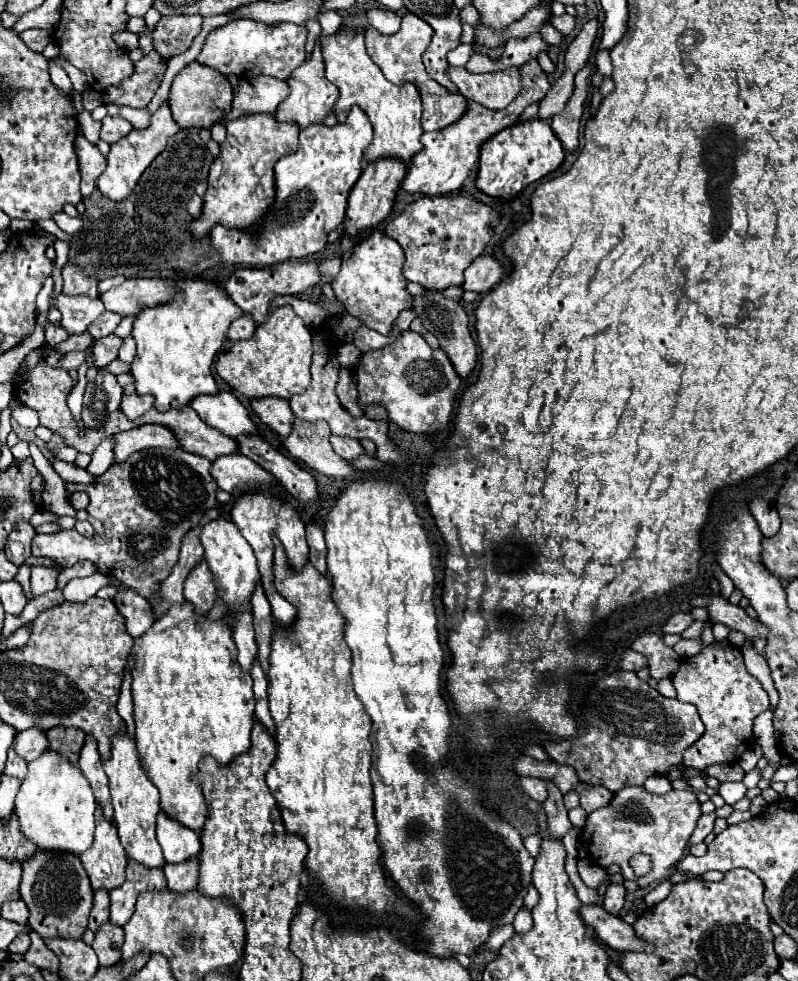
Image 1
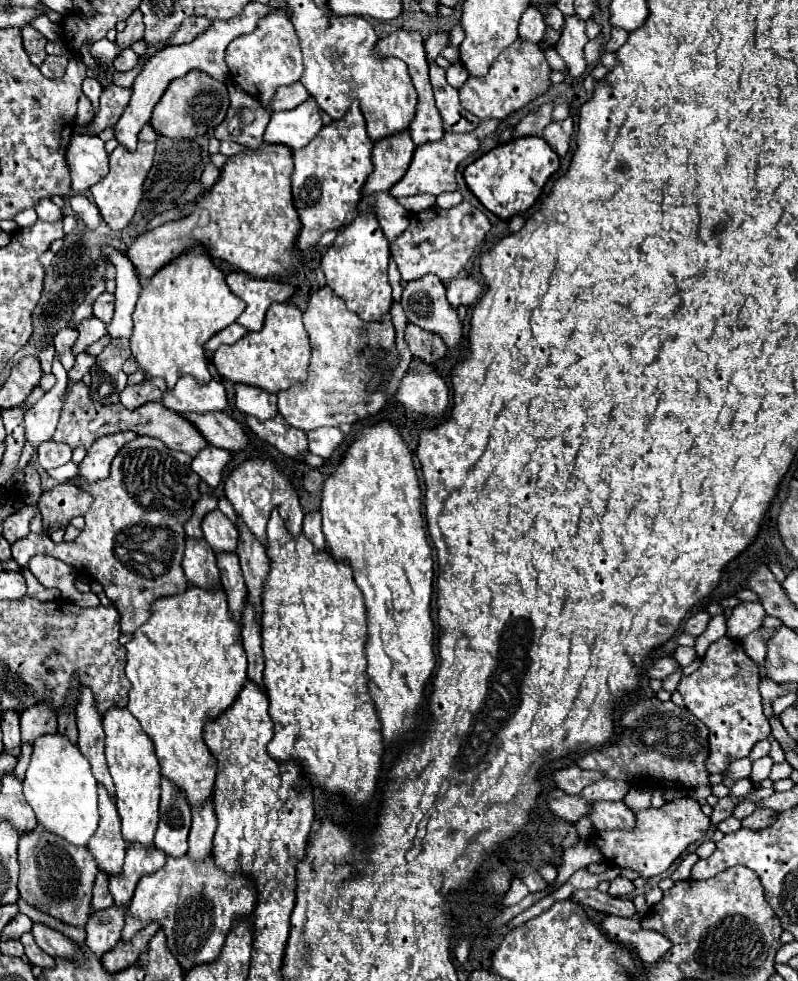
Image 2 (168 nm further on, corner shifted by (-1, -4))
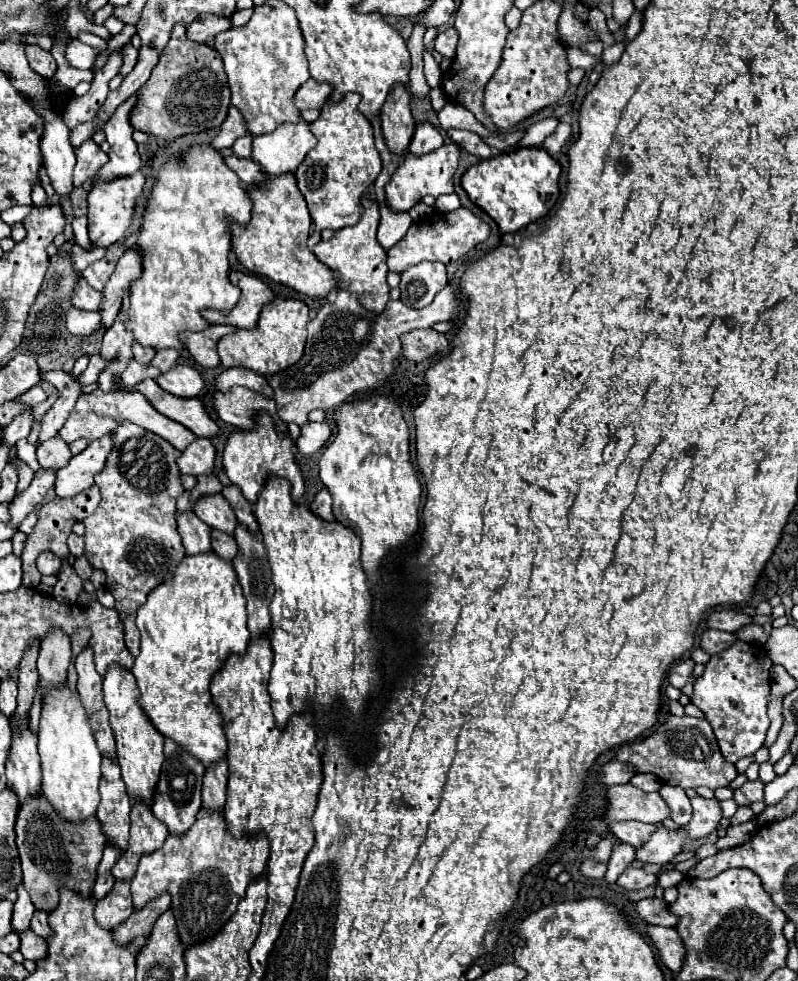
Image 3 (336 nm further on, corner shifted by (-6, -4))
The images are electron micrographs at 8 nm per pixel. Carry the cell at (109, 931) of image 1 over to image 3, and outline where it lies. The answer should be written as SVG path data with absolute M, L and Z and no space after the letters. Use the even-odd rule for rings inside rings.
M117 881L107 897L95 903L95 921L99 927L113 931L133 913L129 883Z

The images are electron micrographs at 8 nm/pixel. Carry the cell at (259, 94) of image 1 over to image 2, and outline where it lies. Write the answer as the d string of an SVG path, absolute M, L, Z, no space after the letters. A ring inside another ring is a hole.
M294 83L288 87L280 87L272 99L272 107L270 113L276 111L286 111L286 109L294 109L300 103L304 103L310 97L310 93L306 91L306 87L302 83Z

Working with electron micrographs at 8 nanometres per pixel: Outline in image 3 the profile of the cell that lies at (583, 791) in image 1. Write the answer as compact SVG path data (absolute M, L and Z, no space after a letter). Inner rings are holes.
M621 821L621 823L611 823L609 831L613 835L617 835L621 841L625 841L633 847L641 847L641 843L649 841L651 833L655 831L655 825L637 823L637 821Z

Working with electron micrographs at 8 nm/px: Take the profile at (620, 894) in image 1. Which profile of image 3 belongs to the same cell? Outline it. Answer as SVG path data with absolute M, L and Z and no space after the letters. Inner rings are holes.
M627 869L617 879L617 885L623 887L623 889L629 889L629 891L645 889L645 887L649 887L653 883L657 883L657 877L651 875L651 873L645 873L643 869Z

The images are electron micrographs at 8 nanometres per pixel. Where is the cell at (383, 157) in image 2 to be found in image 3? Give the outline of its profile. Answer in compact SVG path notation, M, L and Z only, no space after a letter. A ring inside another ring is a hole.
M397 85L393 93L389 93L389 99L381 109L381 131L385 145L393 155L405 157L409 153L415 119L409 109L409 93L403 85Z

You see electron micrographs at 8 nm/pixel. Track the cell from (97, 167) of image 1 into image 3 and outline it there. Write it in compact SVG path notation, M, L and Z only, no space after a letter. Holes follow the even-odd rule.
M89 139L81 147L77 147L75 155L77 155L77 165L75 165L75 173L73 173L75 187L81 187L85 181L89 181L93 175L97 175L97 171L109 161L109 155L103 153L101 147L93 139Z

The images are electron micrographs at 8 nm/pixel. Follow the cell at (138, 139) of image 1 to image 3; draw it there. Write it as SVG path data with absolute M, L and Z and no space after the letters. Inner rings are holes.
M141 169L129 177L111 179L109 183L101 183L99 179L93 185L87 197L89 201L87 217L89 217L89 237L95 247L109 247L125 237L125 231L129 229L135 217L135 203L137 203L137 197L141 197L143 193L143 185L145 185L145 175L141 173Z

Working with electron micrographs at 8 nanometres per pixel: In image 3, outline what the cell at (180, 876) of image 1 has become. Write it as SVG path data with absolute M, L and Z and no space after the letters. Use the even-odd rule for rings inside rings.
M221 761L217 767L209 767L203 779L203 809L221 813L225 807L227 789L227 763Z

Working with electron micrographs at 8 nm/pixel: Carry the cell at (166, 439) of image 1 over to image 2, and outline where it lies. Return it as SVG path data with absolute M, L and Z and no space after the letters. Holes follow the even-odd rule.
M122 431L122 433L114 433L114 435L104 435L100 437L88 451L86 457L82 459L82 463L78 465L78 475L72 481L84 481L84 483L92 483L98 479L104 479L110 473L110 463L116 455L116 451L120 451L120 447L128 441L132 441L136 437L136 433L132 431Z

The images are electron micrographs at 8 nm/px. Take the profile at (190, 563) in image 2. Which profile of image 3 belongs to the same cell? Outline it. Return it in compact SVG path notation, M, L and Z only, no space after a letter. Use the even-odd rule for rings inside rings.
M177 513L177 527L187 555L211 551L211 527L205 525L195 513Z

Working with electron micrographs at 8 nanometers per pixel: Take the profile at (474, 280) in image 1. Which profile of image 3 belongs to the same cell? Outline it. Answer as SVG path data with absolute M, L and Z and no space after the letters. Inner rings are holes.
M453 285L441 289L435 301L425 309L407 307L401 301L389 301L383 313L377 317L363 309L357 297L349 291L337 289L333 301L321 305L315 319L309 321L309 337L305 355L287 371L269 377L273 387L277 413L285 423L297 423L299 427L309 423L313 409L335 411L357 395L369 395L383 387L395 371L395 361L403 357L399 337L411 329L427 329L437 321L451 321L463 309L463 299Z

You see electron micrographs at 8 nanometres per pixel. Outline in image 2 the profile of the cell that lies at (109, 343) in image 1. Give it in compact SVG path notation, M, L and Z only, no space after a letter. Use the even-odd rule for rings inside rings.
M80 353L80 355L76 357L74 367L68 371L68 387L70 387L72 383L80 381L80 379L90 371L90 367L92 367L94 363L96 363L96 357L92 357L92 355L88 355L88 353Z

